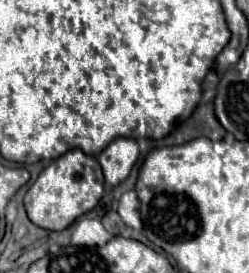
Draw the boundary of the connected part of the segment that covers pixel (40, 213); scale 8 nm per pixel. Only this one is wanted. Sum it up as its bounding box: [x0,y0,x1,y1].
[25,149,103,231]

